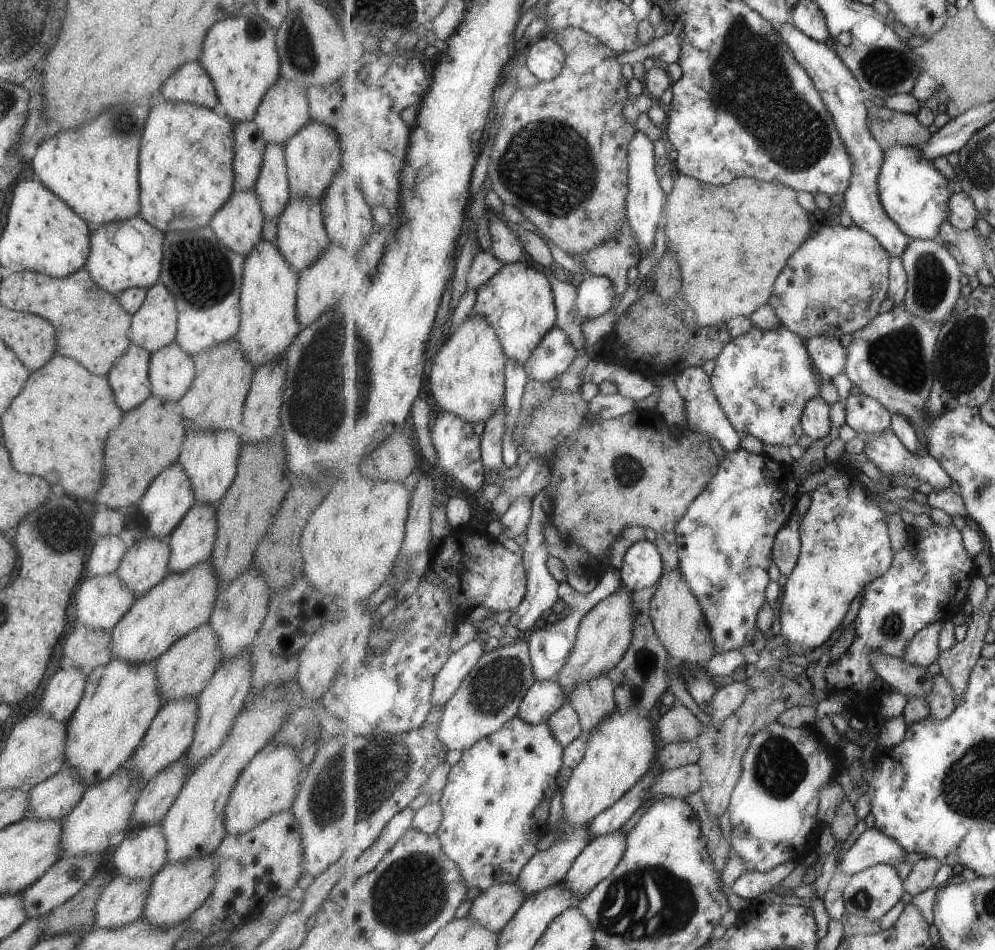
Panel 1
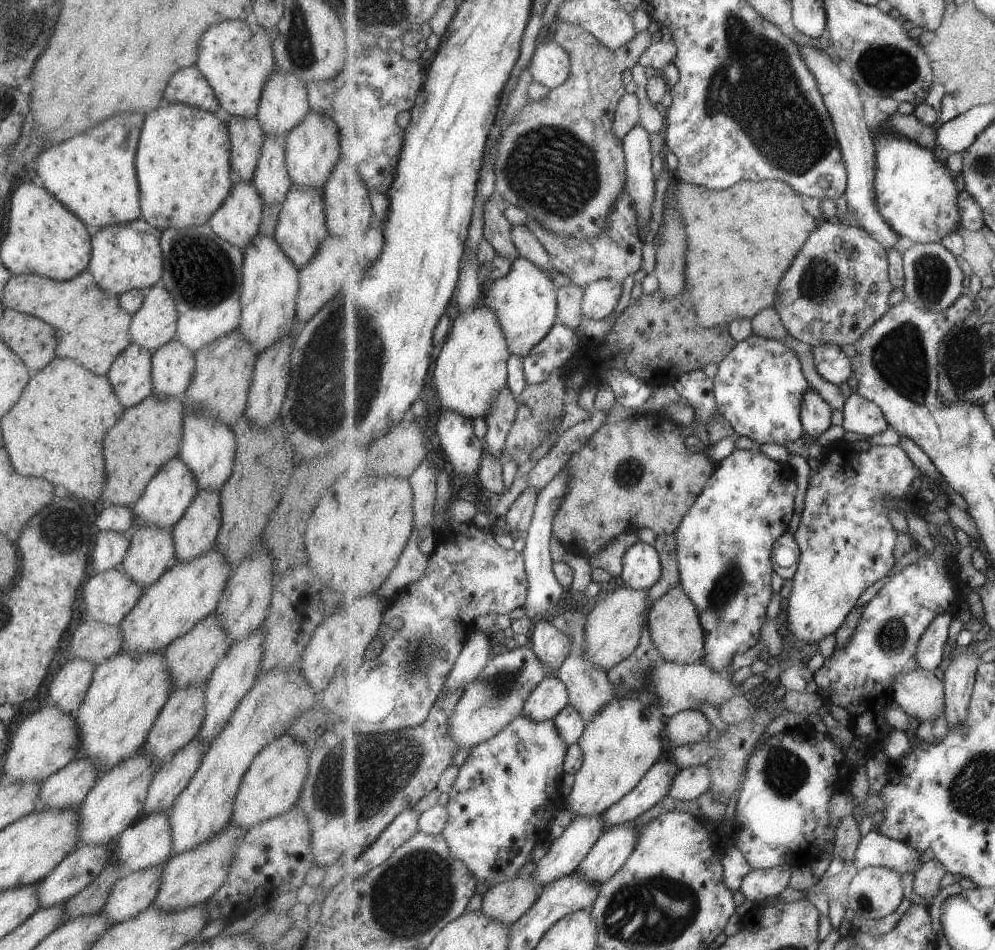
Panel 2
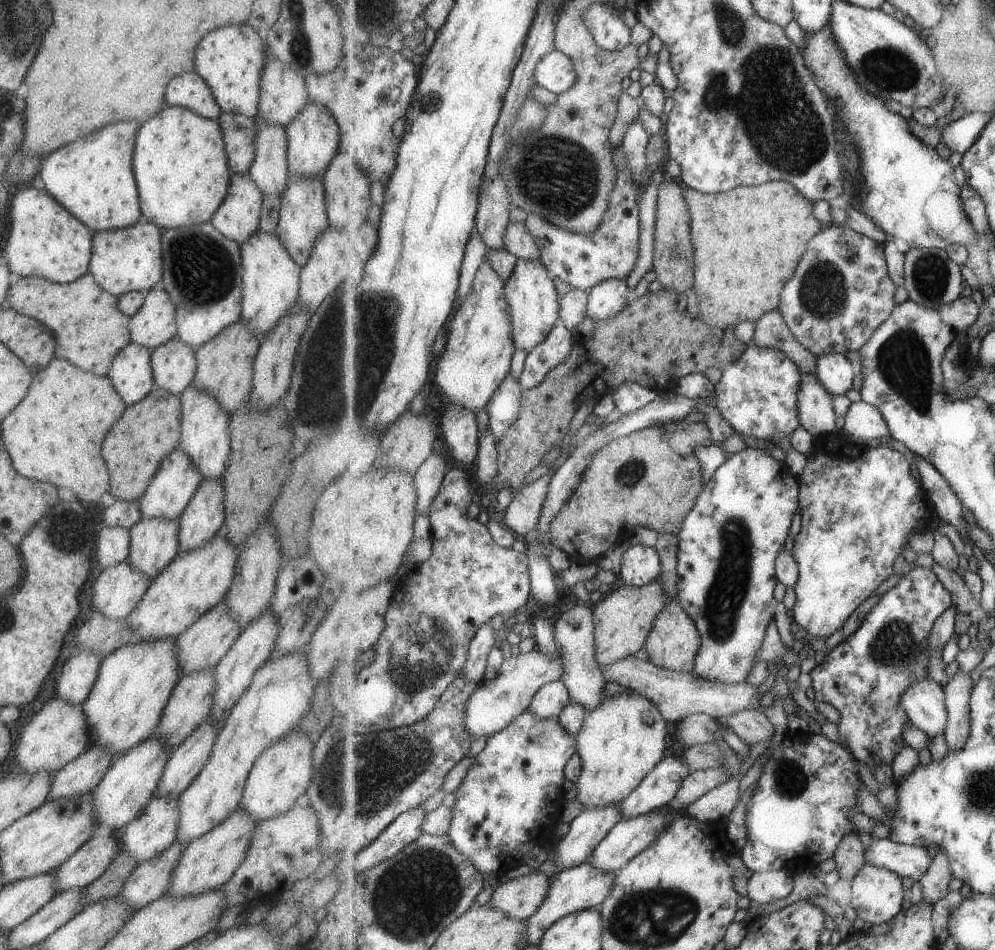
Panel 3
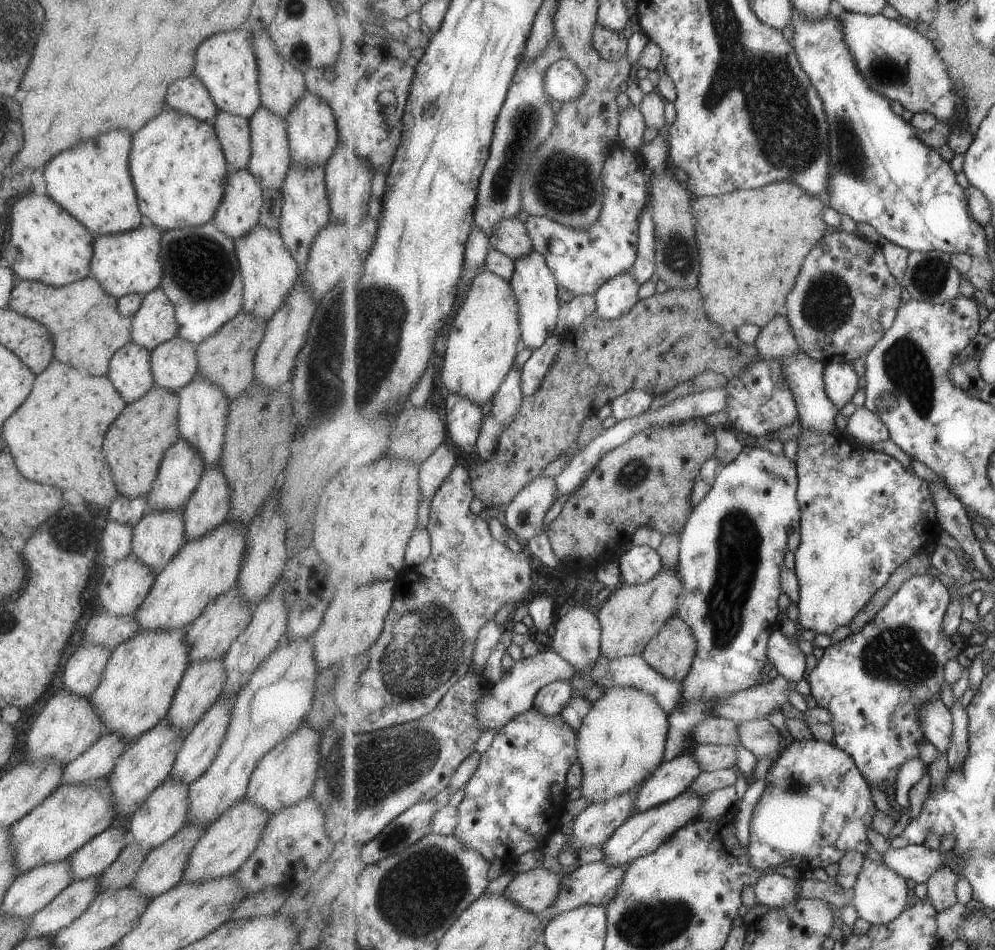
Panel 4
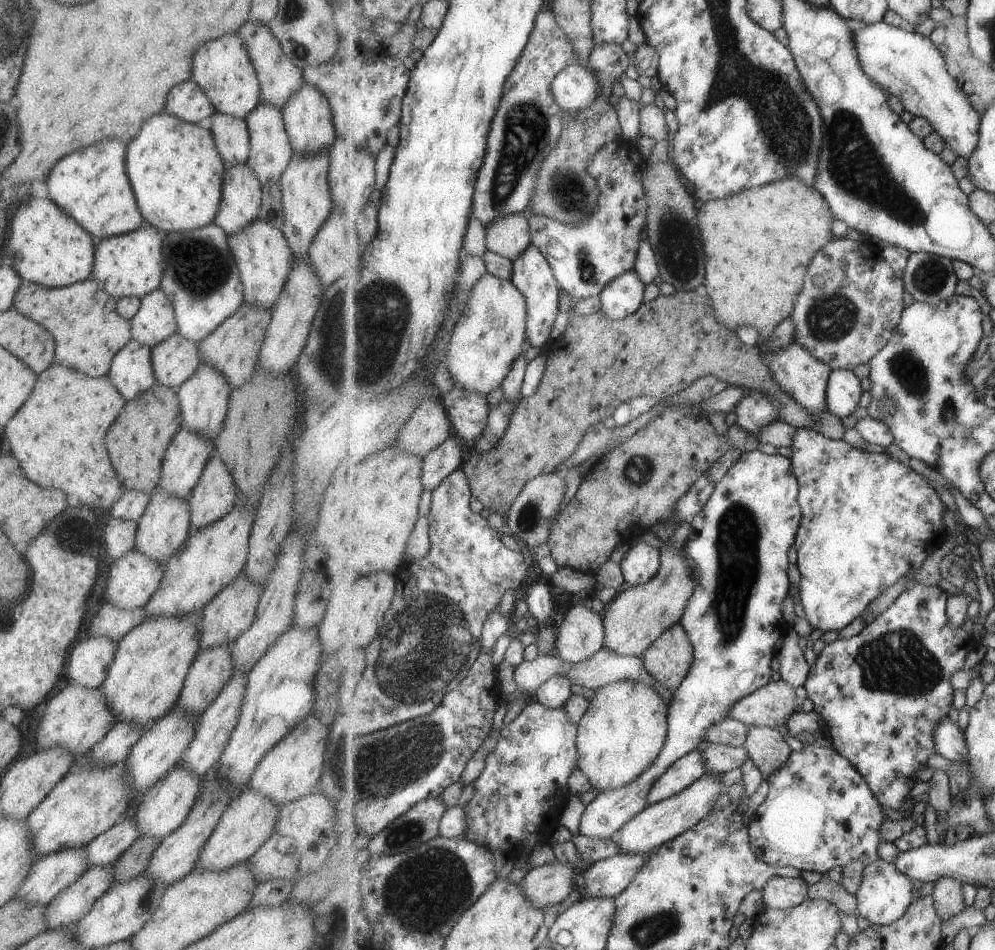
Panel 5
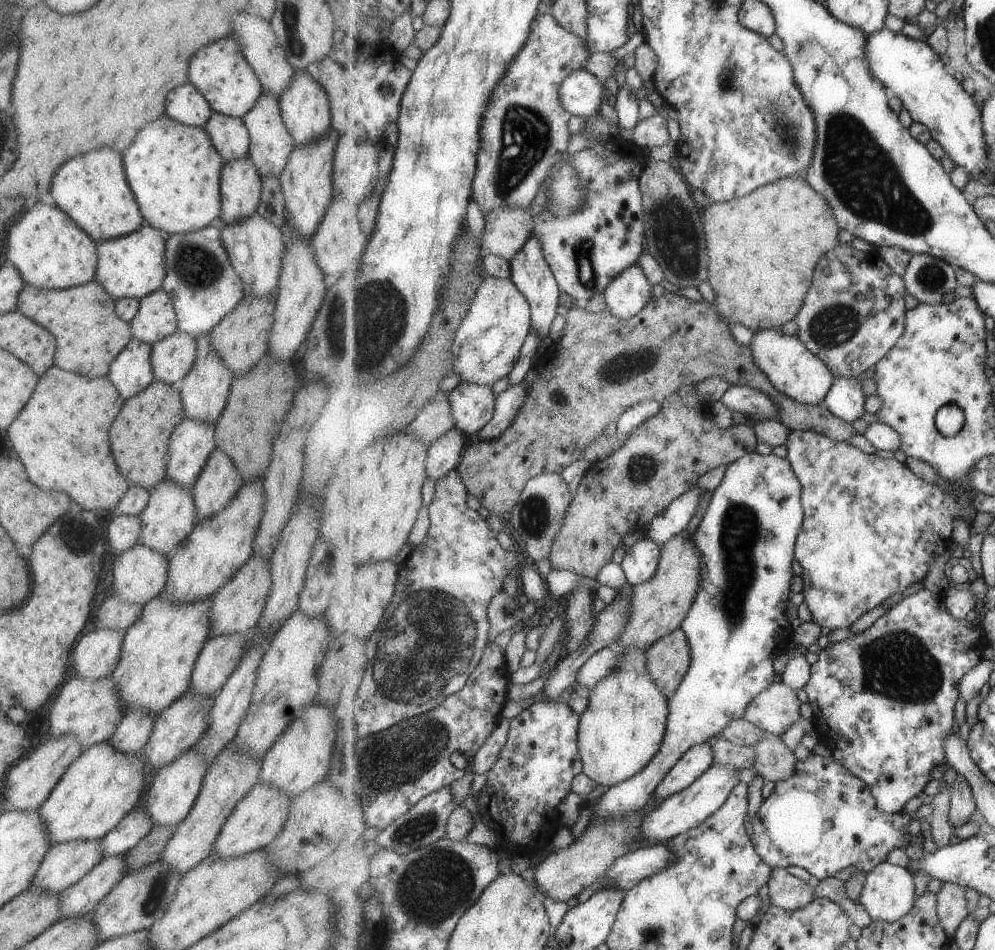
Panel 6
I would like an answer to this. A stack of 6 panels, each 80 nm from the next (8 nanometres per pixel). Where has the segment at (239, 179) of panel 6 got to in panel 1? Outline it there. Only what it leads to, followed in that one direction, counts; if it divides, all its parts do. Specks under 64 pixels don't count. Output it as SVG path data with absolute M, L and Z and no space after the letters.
M235 187L225 204L213 214L208 227L231 252L247 256L247 252L261 240L263 224L263 214L253 189Z

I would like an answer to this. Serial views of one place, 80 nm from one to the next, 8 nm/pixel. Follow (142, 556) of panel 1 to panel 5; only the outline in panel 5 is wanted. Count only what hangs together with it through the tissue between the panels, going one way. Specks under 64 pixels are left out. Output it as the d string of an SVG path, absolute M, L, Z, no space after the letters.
M153 490L145 510L137 518L136 523L134 548L157 561L161 568L165 569L168 558L178 552L191 530L188 502L177 495Z

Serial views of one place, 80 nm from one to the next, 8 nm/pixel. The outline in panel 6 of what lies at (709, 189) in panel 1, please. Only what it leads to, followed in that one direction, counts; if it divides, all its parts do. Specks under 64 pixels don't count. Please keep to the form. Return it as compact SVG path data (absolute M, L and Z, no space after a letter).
M800 174L776 180L743 198L715 201L703 209L703 218L711 258L709 282L715 292L717 309L723 320L747 325L755 332L781 329L796 318L812 287L817 265L829 251L842 244L839 242L842 228L832 205Z

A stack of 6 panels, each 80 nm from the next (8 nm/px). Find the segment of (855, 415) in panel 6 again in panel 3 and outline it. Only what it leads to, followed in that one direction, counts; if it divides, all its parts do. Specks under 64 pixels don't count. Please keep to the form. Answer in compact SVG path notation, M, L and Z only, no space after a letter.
M823 354L817 363L818 380L830 394L847 394L853 388L855 364L851 364L845 354Z

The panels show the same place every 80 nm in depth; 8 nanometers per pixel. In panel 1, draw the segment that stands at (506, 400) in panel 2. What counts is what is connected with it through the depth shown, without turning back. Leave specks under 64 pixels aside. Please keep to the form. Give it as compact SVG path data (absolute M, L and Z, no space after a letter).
M505 408L495 412L484 426L482 435L482 459L487 473L500 473L505 467L503 454L503 434L505 434Z

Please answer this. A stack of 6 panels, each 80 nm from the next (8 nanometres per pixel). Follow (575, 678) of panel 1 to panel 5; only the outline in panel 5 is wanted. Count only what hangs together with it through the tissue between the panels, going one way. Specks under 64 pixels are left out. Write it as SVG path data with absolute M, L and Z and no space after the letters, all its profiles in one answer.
M665 545L660 552L663 564L657 575L649 583L631 586L606 604L603 610L606 640L604 646L621 655L641 657L657 638L667 632L673 624L681 621L685 608L695 592L695 582L691 578L691 566L682 548Z

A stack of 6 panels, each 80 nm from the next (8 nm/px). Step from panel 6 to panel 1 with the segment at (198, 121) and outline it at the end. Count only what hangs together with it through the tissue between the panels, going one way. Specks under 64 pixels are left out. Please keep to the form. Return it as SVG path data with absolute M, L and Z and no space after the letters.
M198 62L185 64L181 70L173 72L163 82L160 92L165 101L192 103L213 110L217 116L226 116L211 84L211 78Z

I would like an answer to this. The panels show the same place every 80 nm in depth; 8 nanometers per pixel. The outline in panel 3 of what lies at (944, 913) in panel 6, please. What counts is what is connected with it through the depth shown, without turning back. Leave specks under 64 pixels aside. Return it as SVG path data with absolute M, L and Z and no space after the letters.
M938 850L929 870L925 872L925 876L920 881L926 901L933 905L941 898L945 898L949 894L951 878L954 878L954 874L951 870L951 862L947 858L947 852Z

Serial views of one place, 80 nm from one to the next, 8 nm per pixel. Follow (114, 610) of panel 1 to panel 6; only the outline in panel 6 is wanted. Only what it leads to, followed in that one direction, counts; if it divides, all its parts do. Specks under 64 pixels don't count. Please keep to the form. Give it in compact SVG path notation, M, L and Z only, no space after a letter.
M137 542L129 550L115 555L111 572L112 588L119 600L143 606L148 600L161 594L168 579L169 556L151 550L141 542Z

